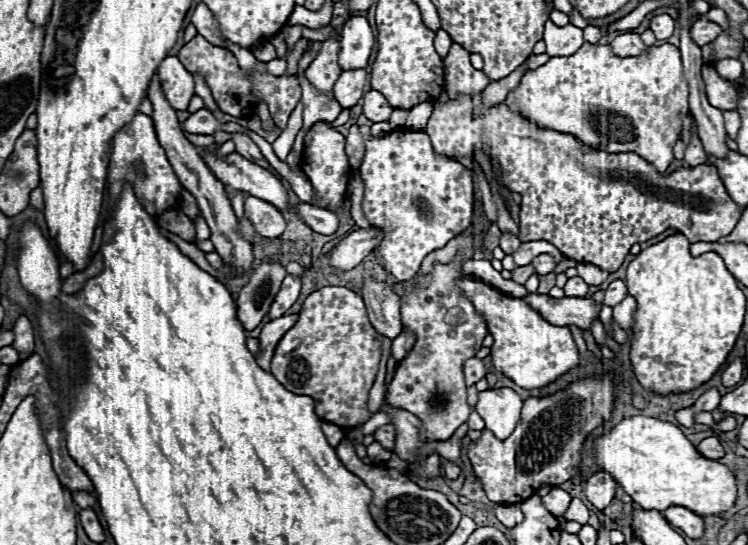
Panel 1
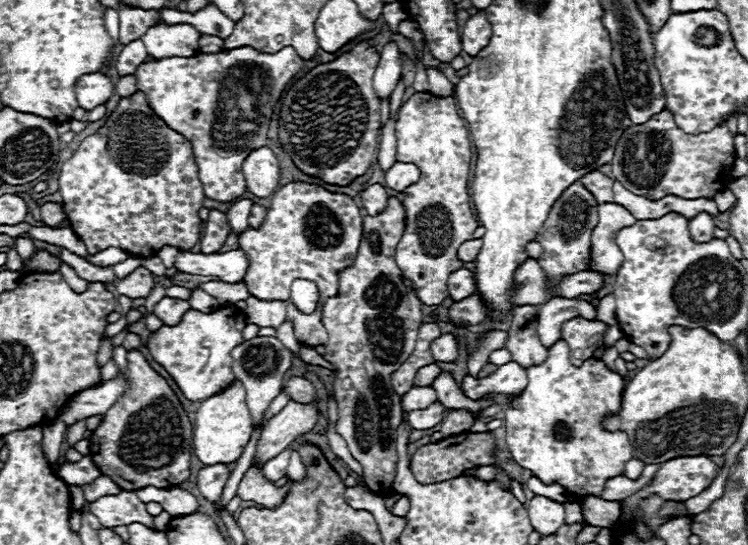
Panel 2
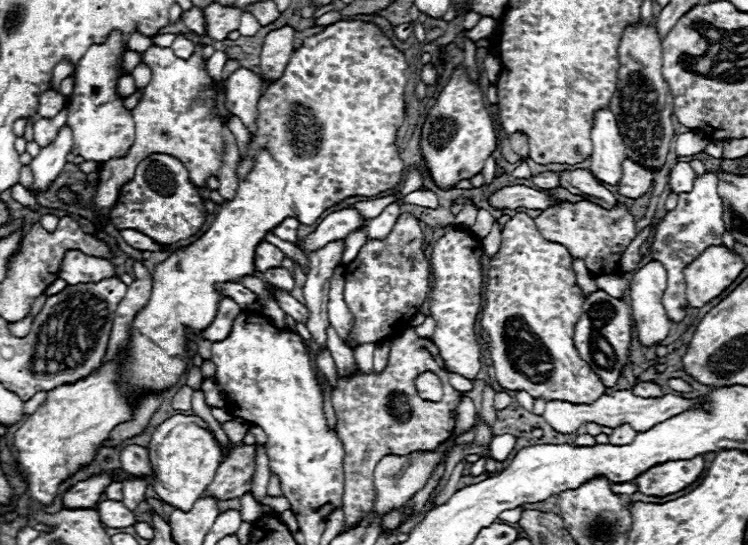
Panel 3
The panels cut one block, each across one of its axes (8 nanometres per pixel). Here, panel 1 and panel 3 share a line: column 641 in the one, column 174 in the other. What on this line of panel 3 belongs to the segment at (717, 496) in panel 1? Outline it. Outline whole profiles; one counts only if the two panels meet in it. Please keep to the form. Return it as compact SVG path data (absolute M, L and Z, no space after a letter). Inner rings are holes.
M176 414L164 420L154 430L148 452L154 472L154 478L150 480L154 484L154 490L166 504L172 504L180 510L190 510L194 502L204 496L222 462L216 438L208 430L208 424L196 414Z

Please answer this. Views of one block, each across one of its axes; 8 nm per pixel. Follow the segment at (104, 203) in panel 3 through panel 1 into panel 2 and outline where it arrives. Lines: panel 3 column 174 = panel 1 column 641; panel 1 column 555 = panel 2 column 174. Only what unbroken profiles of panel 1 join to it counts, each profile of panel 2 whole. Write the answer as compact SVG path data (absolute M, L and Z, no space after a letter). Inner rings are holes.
M240 46L216 54L196 52L188 58L150 60L140 64L136 76L152 110L192 142L204 194L218 202L230 202L246 190L242 164L252 150L268 146L268 128L276 104L302 66L304 60L292 46L276 54Z

